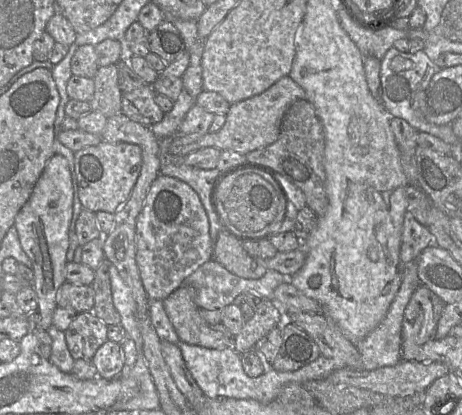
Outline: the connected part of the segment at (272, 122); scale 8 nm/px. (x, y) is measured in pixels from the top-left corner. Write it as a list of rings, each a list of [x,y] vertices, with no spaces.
[[[284,76],[271,87],[238,103],[230,105],[223,127],[215,133],[179,135],[168,141],[168,154],[174,157],[184,157],[206,147],[221,151],[231,150],[247,154],[256,149],[274,143],[280,134],[282,119],[287,109],[297,100],[306,99],[306,92],[290,76]]]

